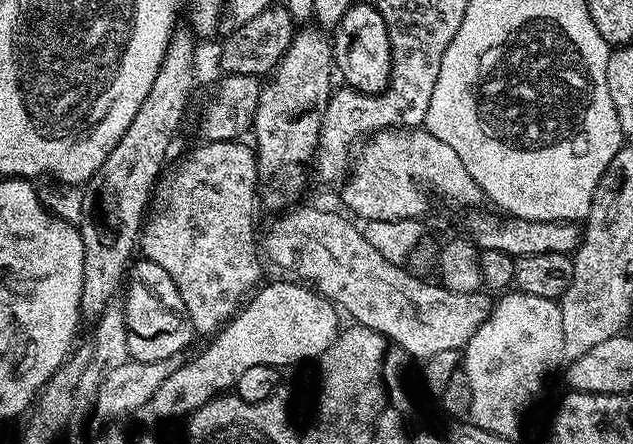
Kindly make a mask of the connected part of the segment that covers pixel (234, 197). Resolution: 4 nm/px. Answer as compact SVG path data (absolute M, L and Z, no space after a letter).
M215 139L202 142L202 147L195 148L174 171L166 170L139 234L140 254L167 269L171 281L175 281L175 289L179 289L179 297L183 297L194 332L204 337L220 331L237 314L246 296L262 282L262 260L259 255L257 260L251 243L253 198L259 186L257 152L250 144L248 147L241 142L245 141Z

